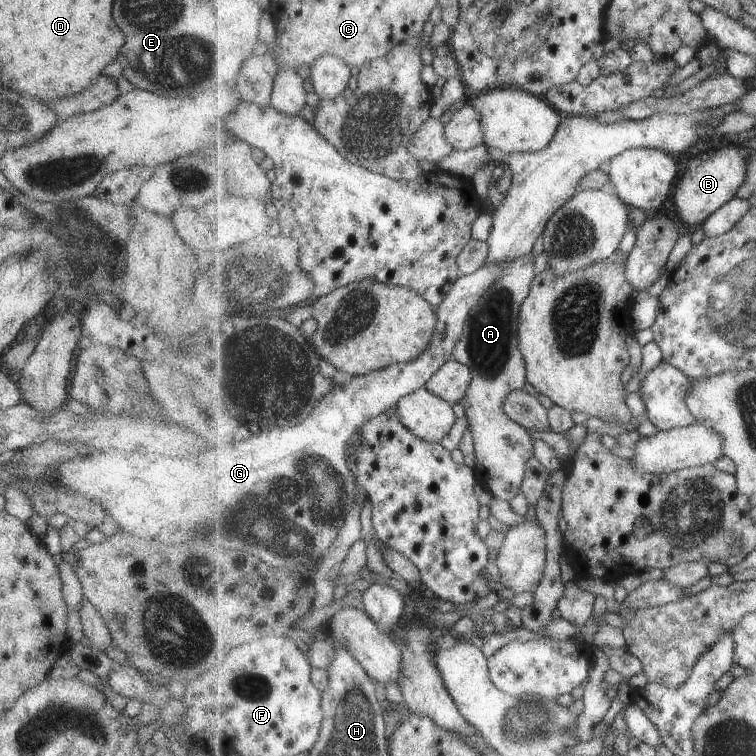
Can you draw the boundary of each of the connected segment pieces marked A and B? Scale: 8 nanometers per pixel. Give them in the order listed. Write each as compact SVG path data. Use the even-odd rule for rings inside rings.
M530 252L523 258L517 258L517 262L503 262L501 264L503 274L497 280L488 293L485 294L468 318L461 340L453 350L455 361L469 366L473 373L473 381L469 386L468 393L463 398L465 416L473 436L475 470L482 486L485 486L493 496L509 502L522 492L521 485L524 484L525 474L528 473L528 462L533 458L533 444L537 436L532 434L521 423L515 422L505 412L505 399L513 391L523 390L527 386L527 361L520 349L520 338L518 337L520 308L523 301L529 296L535 275L535 254Z
M725 145L714 151L693 158L687 170L675 185L673 194L677 218L683 227L703 226L704 222L737 195L737 190L748 178L748 161L751 150L739 146Z

